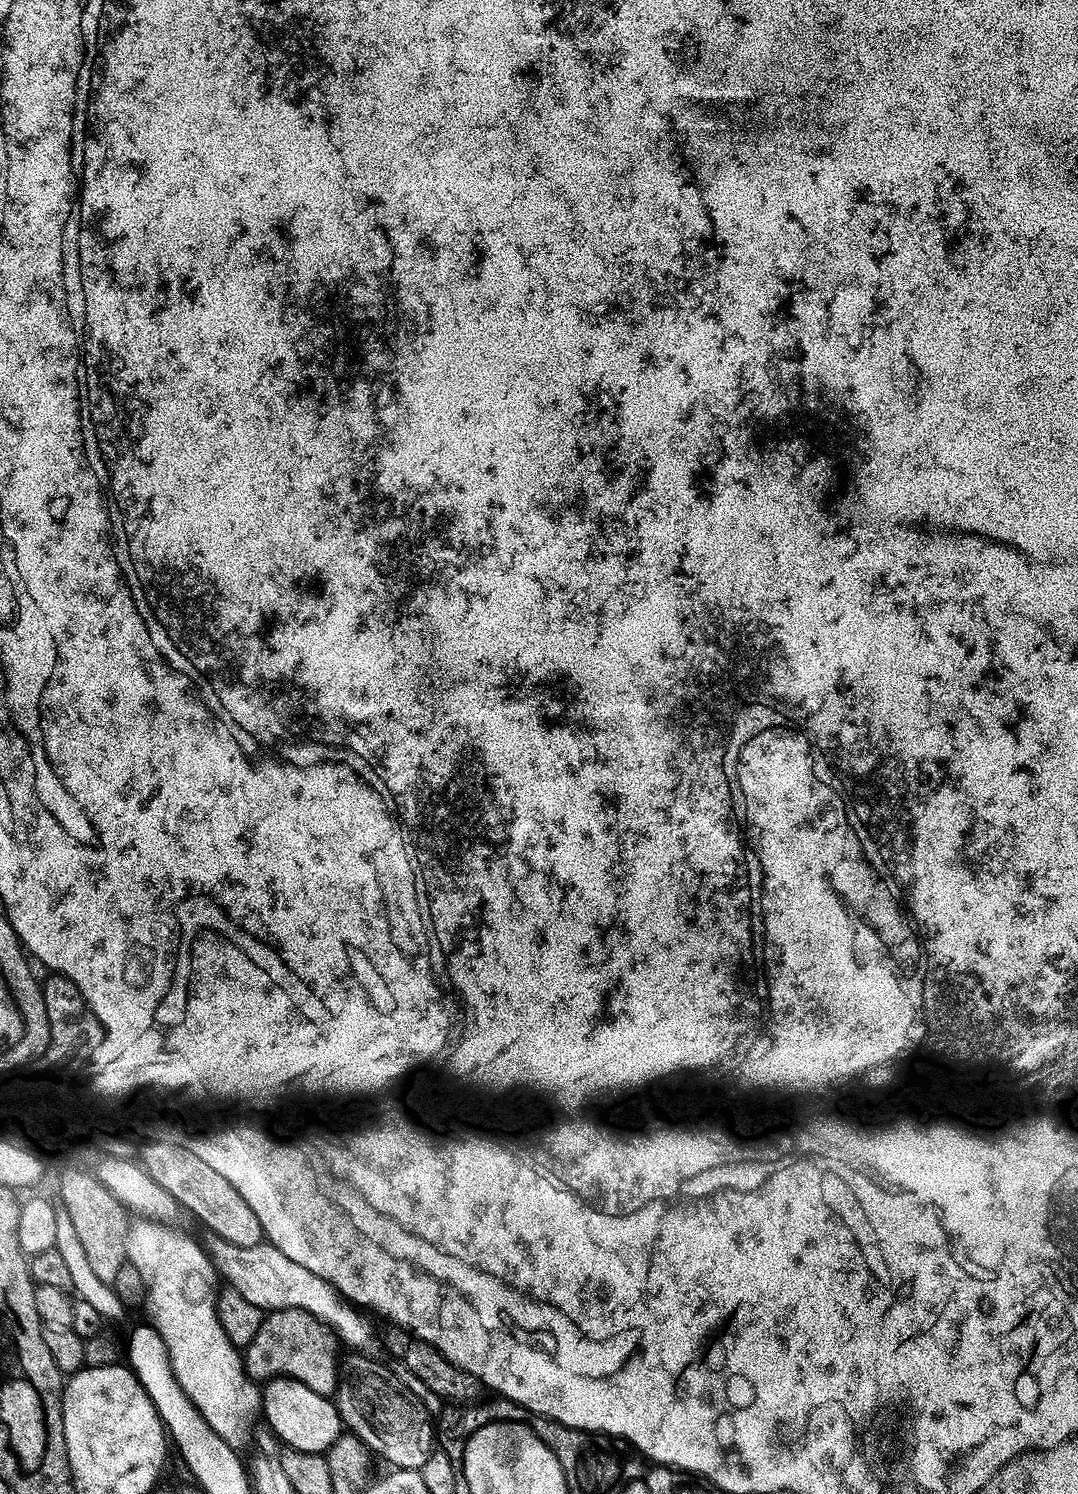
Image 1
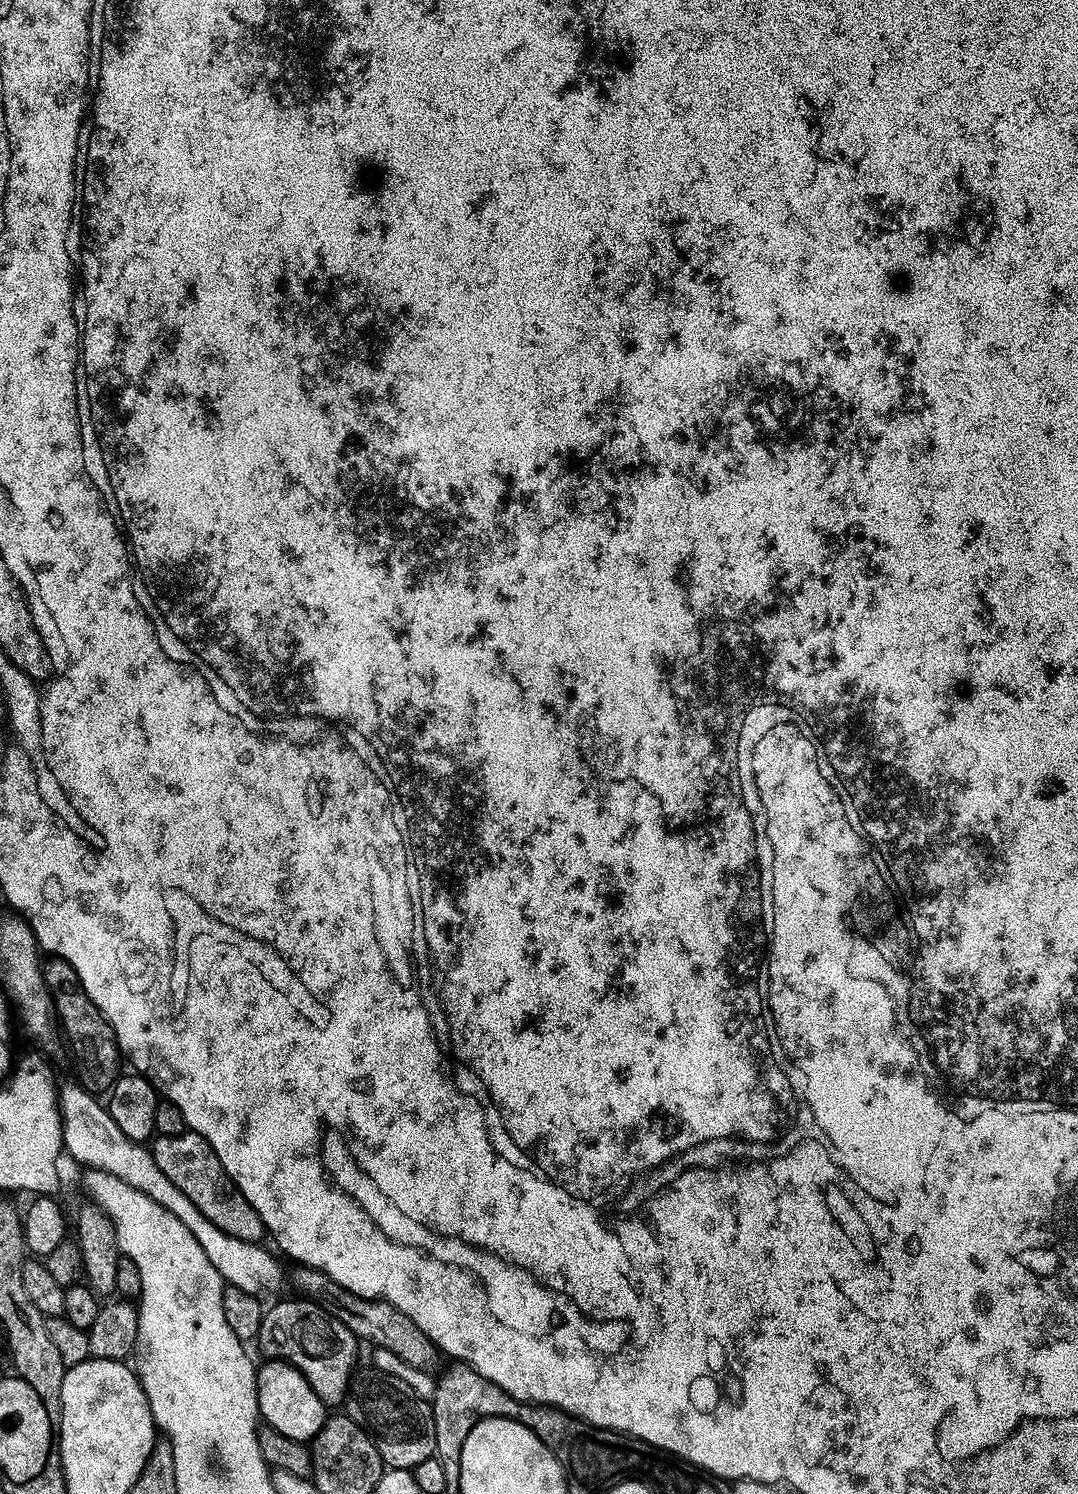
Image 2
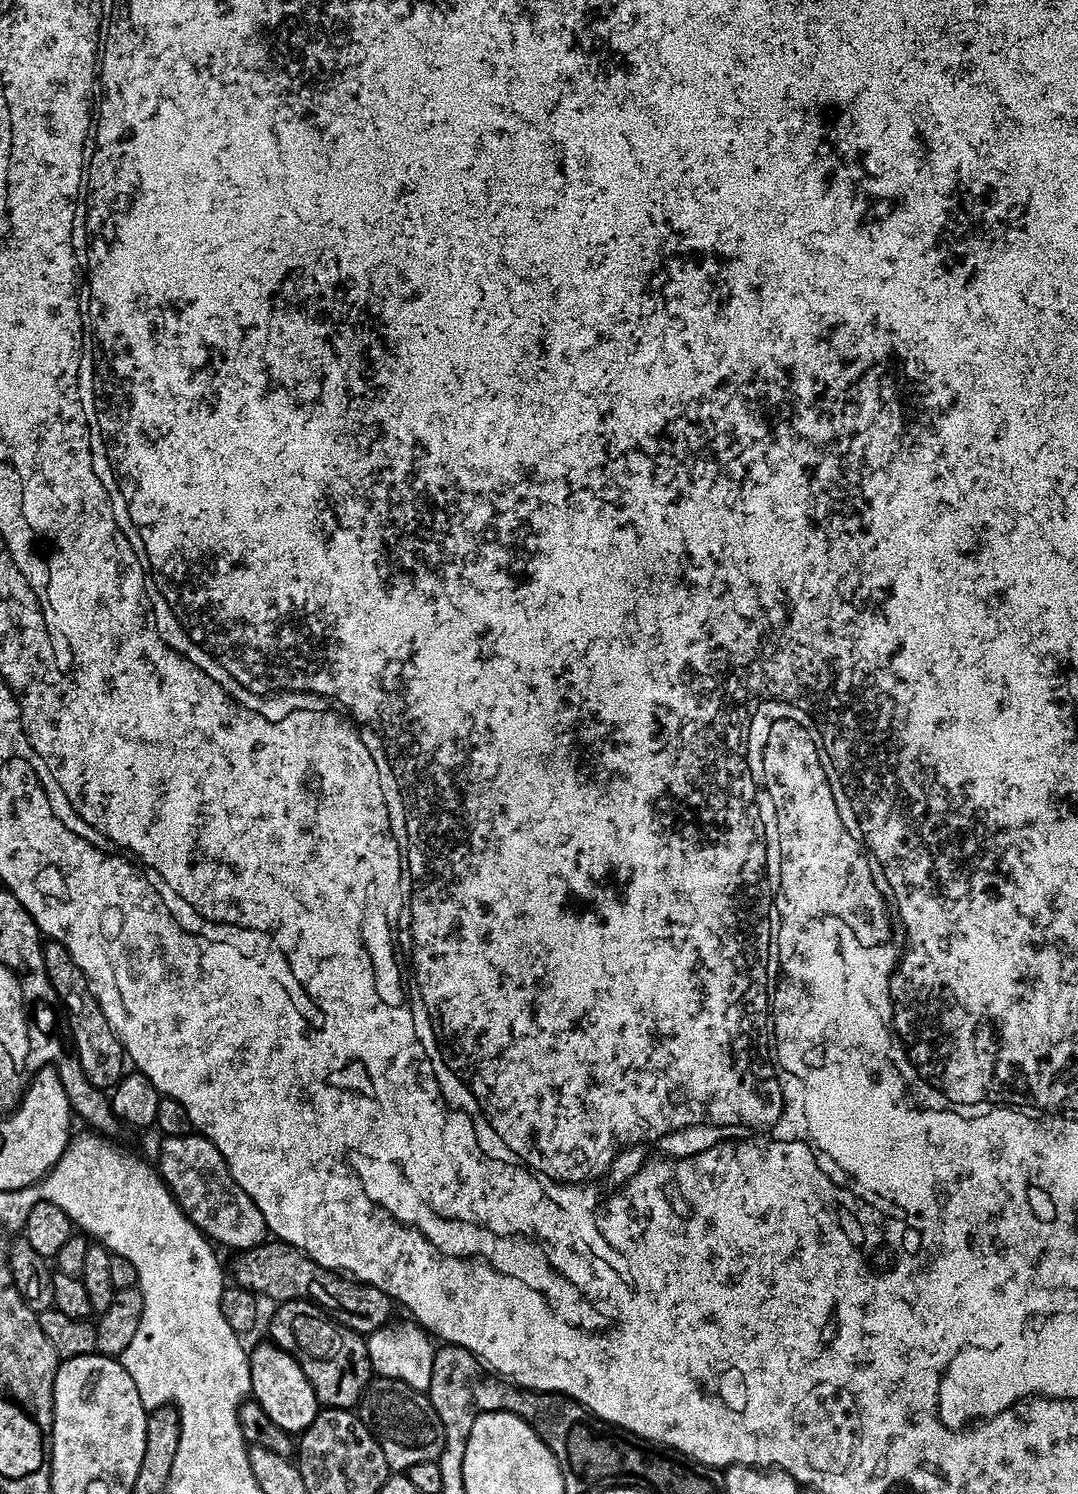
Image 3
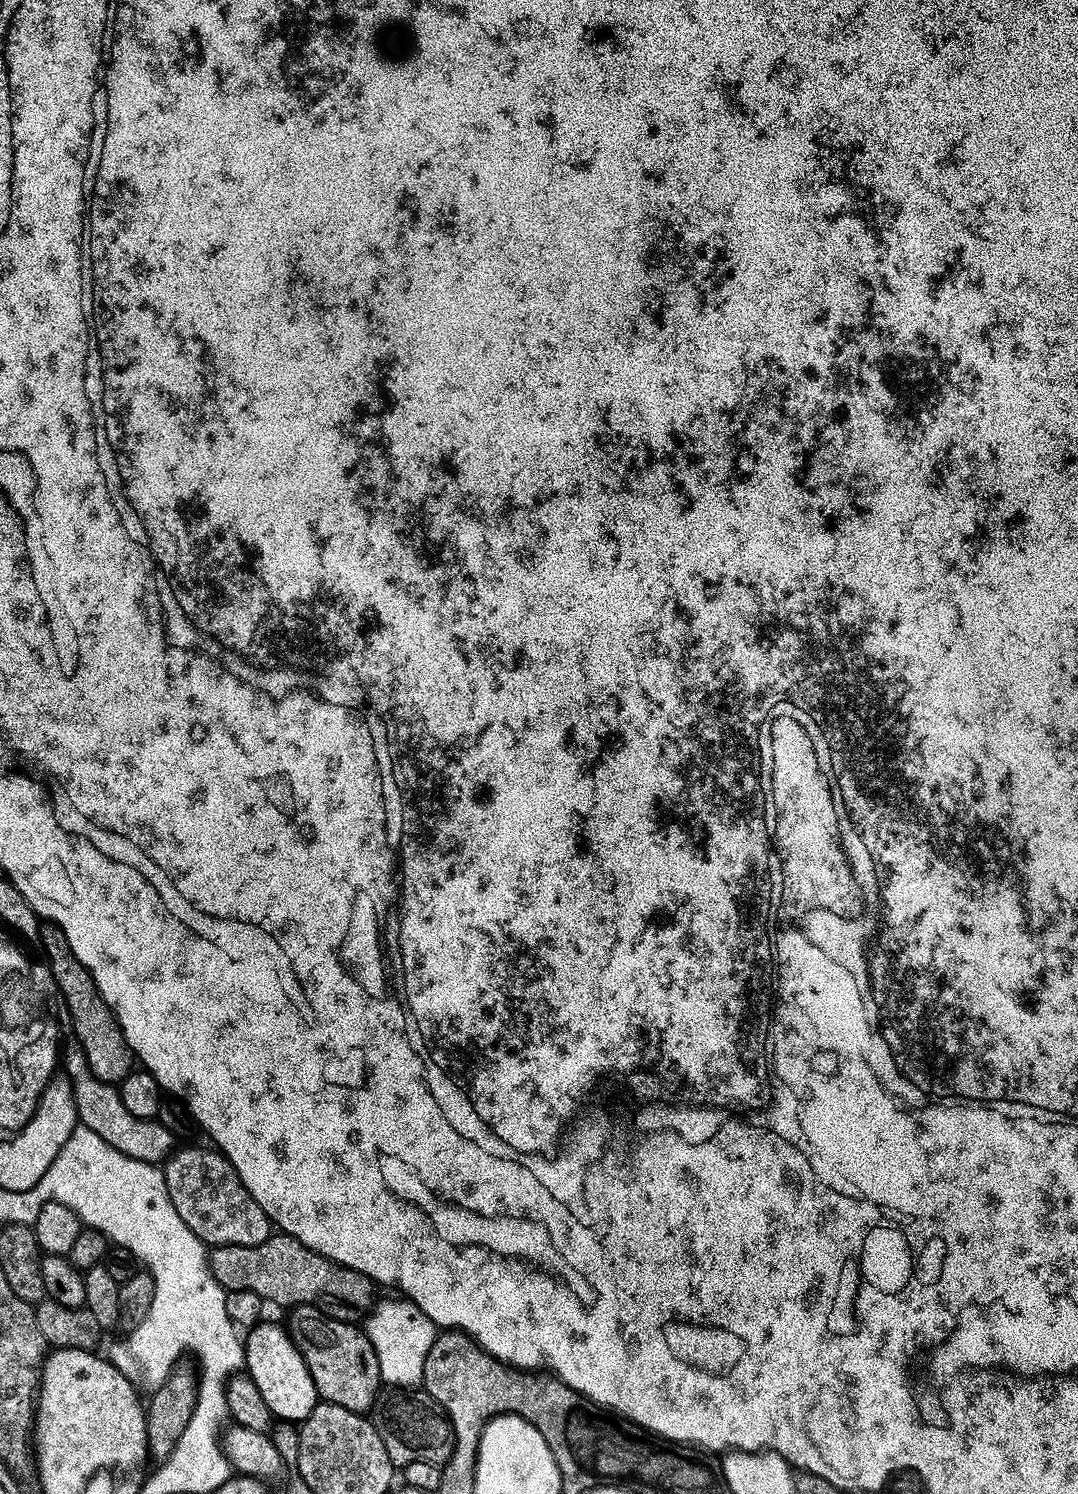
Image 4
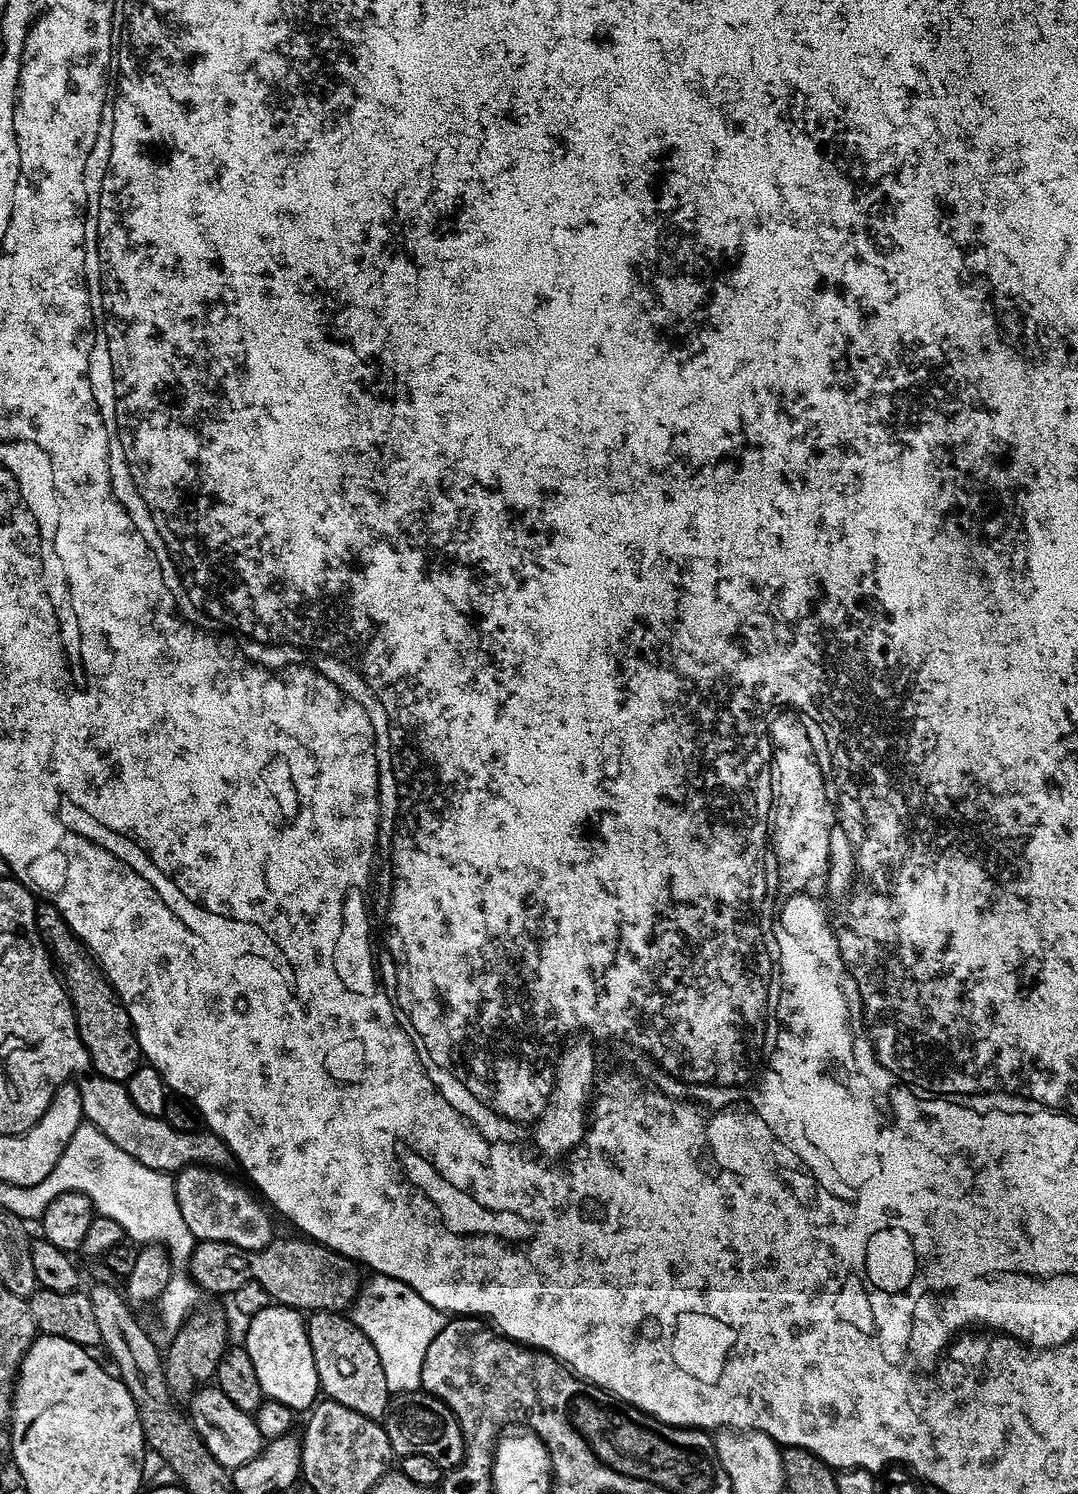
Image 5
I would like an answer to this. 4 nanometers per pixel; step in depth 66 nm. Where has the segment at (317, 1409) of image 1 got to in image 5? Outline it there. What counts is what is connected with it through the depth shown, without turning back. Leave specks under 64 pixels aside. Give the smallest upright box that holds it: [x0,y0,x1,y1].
[242,1302,321,1410]

